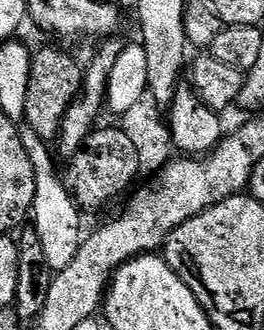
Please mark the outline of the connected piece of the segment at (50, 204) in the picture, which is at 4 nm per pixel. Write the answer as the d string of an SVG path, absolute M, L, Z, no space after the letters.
M28 126L21 129L20 135L22 137L21 151L26 152L31 166L34 167L34 220L32 220L32 226L36 230L36 238L40 238L44 259L48 261L51 272L56 273L65 270L76 258L76 250L80 250L84 239L83 213L73 196L70 195L63 173L61 176L57 166L54 165L56 156L51 145L38 137Z

